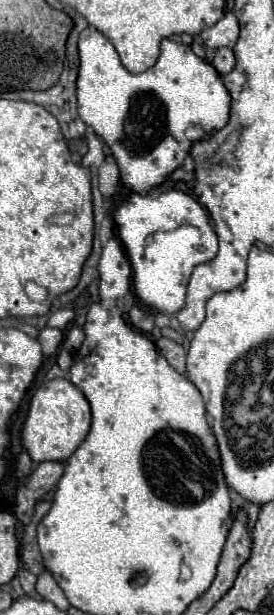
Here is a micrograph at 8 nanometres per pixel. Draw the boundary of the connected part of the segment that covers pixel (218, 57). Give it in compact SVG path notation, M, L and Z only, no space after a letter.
M219 48L219 50L215 52L213 66L217 68L217 72L219 72L221 76L229 74L229 72L233 70L233 66L235 66L235 56L233 56L233 50L231 50L231 48Z

